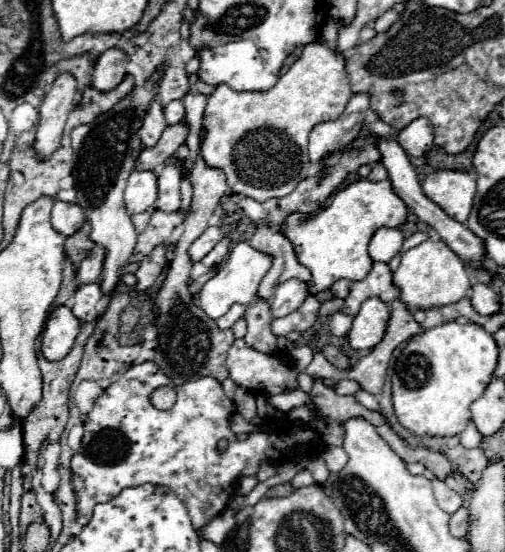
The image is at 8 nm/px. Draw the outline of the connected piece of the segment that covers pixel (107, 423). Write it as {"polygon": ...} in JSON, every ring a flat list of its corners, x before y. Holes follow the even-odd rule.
{"polygon":[[144,362,144,364,138,364,138,366,128,368,116,382,112,382,112,384,96,398,92,412,86,414,86,420,84,420,82,448,80,448,80,452,74,454,72,464,70,464,70,466,72,466,72,484,74,484,74,492,76,492,76,496,78,496,78,512,76,512,76,520,78,520,80,526,86,526,86,524,90,522,90,518,92,518,92,508,94,508,96,504,102,504,102,502,112,500,114,496,120,494,120,490,124,490,124,488,128,488,128,486,140,486,140,484,150,482,150,484,166,486,166,488,170,488,172,492,176,492,176,496,180,496,180,500,186,504,188,514,190,514,190,520,192,520,194,528,198,530,198,528,202,528,204,524,208,524,212,518,216,518,216,516,226,508,228,500,234,496,234,482,236,482,236,478,242,478,242,476,254,476,256,470,258,470,258,464,260,464,262,460,270,460,278,463,281,460,293,457,300,449,300,446,306,446,306,448,312,446,312,439,314,439,314,448,315,446,319,446,320,436,315,430,312,430,307,426,294,426,288,422,280,422,278,424,276,421,271,421,267,429,253,433,249,438,246,438,244,442,240,442,240,440,234,436,234,432,230,430,230,422,228,422,230,416,232,416,232,412,234,412,234,402,232,402,230,398,226,398,226,394,224,394,224,390,222,390,220,382,214,380,214,378,210,378,210,376,198,378,198,380,192,380,192,382,186,382,184,386,174,386,176,396,178,396,178,398,176,398,176,404,174,404,170,410,164,410,164,412,162,412,162,410,156,410,156,408,150,404,150,392,161,386,168,386,170,383,171,380,166,378,166,374,160,372,160,368,158,368,154,362],[220,440,228,440,228,448,226,448,226,450,218,450,218,442,220,442]]}

